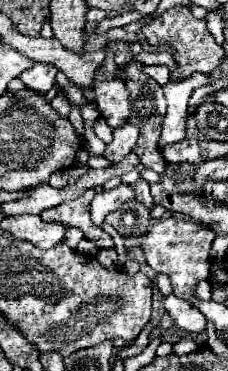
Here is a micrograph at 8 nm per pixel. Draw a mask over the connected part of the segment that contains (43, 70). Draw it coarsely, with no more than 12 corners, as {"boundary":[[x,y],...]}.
{"boundary":[[36,62],[20,74],[26,88],[46,94],[54,86],[56,66]]}

